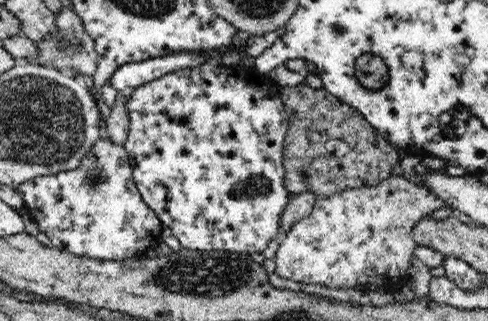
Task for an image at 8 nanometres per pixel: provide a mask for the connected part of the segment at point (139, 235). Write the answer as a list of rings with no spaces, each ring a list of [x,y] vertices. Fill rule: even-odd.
[[[98,139],[94,148],[84,156],[76,170],[60,172],[54,176],[37,176],[23,182],[18,193],[24,200],[27,212],[36,220],[41,236],[52,246],[74,255],[102,260],[126,260],[140,258],[145,251],[161,241],[164,226],[158,215],[144,202],[132,177],[126,150],[109,139]]]

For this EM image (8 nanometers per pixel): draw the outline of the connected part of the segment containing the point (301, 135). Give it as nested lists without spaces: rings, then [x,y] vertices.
[[[305,82],[281,89],[281,99],[289,116],[287,138],[283,145],[284,189],[289,197],[312,194],[317,199],[326,199],[346,189],[363,189],[377,185],[391,176],[397,163],[401,163],[398,152],[391,148],[386,138],[356,110],[342,103],[337,96],[326,89],[316,89]]]

